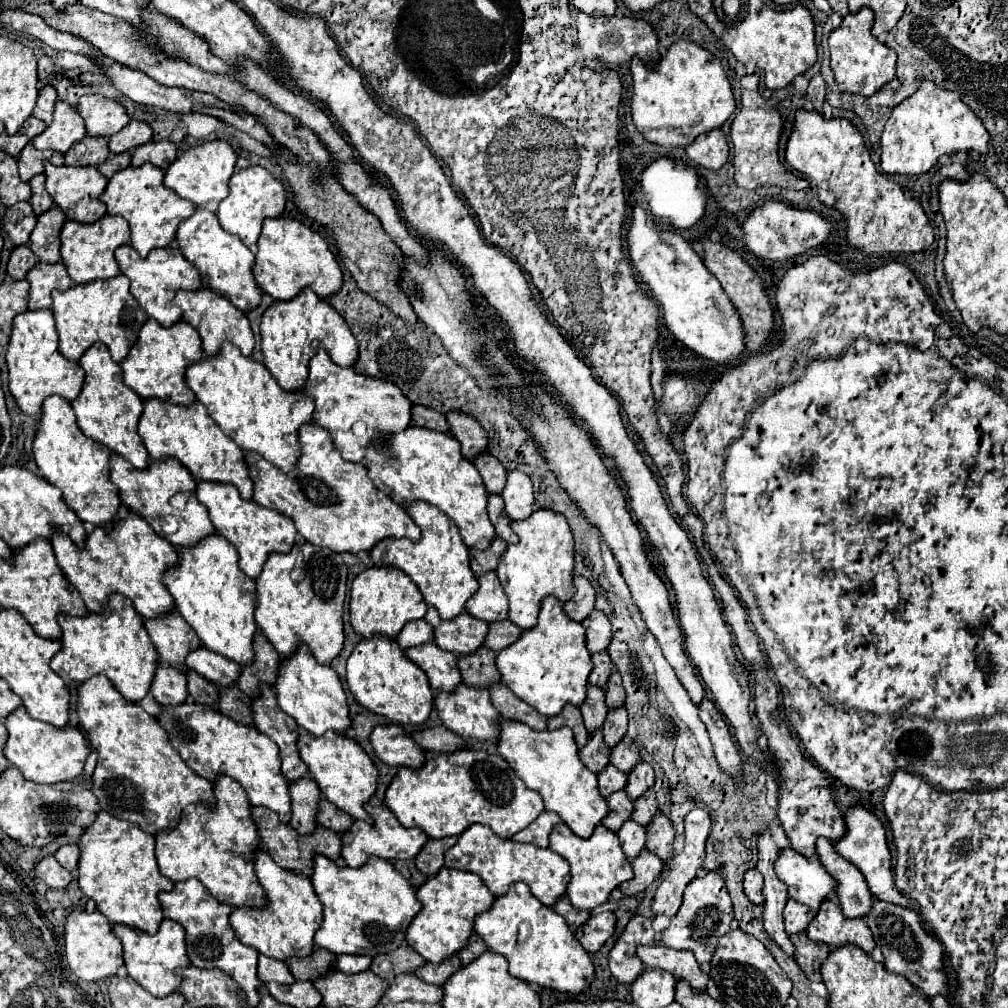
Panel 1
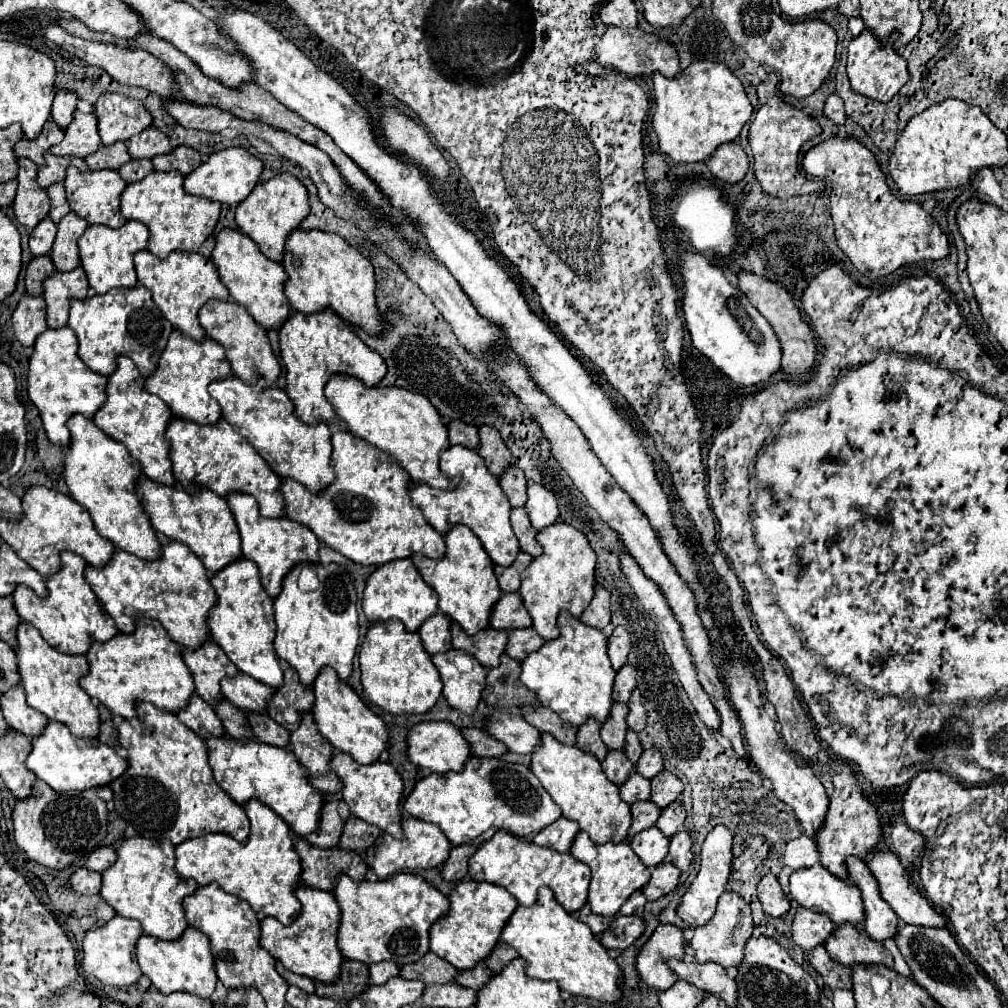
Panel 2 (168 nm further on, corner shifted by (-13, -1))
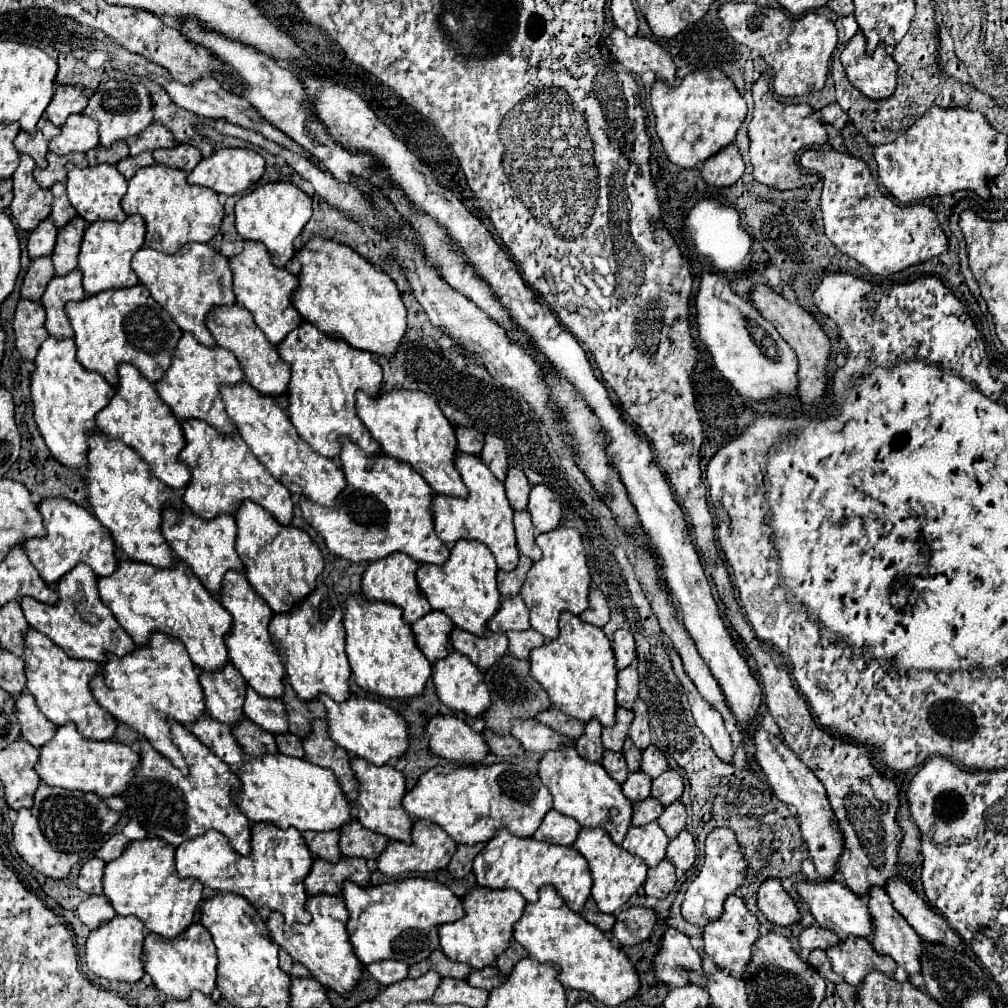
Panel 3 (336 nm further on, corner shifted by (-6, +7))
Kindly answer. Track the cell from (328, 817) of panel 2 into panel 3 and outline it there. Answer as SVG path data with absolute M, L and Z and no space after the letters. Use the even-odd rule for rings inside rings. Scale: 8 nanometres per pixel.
M304 831L302 837L312 855L326 861L338 861L338 857L342 857L338 849L338 831Z

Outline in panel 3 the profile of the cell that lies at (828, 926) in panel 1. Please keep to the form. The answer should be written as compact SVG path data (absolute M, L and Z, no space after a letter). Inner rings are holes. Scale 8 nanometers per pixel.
M848 937L844 943L830 947L826 955L832 963L832 969L852 985L858 985L870 969L880 969L888 977L892 977L896 969L896 963L890 957L880 955L870 941L862 937Z

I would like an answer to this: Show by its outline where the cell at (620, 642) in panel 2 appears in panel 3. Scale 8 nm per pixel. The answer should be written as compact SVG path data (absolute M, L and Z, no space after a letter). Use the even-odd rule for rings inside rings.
M618 629L612 639L612 649L616 657L616 667L624 669L628 667L636 657L634 657L634 637L626 629Z

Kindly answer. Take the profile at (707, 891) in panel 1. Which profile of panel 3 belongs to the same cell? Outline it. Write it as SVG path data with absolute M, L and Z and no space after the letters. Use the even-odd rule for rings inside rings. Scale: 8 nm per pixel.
M728 895L724 901L724 911L716 921L706 923L706 927L702 929L702 941L704 941L704 953L710 955L714 959L714 963L720 969L728 969L728 971L736 971L742 973L746 963L750 961L750 949L752 943L758 937L758 921L752 913L748 913L744 901L736 895Z

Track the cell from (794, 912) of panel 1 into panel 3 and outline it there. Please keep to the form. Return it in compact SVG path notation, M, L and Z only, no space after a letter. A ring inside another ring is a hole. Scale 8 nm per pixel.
M818 923L804 927L802 933L798 935L798 945L802 951L814 951L814 949L830 949L838 945L838 937L830 933L828 929L822 929Z

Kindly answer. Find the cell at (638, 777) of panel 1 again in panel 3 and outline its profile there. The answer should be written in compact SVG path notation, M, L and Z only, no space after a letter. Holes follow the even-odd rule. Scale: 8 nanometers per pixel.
M668 769L660 777L652 779L652 795L664 807L674 803L674 801L678 801L682 791L684 791L684 781L682 781L682 777L674 769Z

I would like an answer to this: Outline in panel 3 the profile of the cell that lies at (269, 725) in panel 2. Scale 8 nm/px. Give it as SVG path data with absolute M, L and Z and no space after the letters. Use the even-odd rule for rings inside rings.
M278 733L274 737L276 737L276 747L278 747L280 753L286 753L290 757L304 757L300 737L296 737L292 733Z

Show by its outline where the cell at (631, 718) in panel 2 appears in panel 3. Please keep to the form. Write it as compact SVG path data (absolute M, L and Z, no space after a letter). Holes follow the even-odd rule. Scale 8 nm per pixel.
M636 699L632 707L634 719L630 725L630 739L638 749L646 749L650 745L650 725L648 725L648 707L642 699Z

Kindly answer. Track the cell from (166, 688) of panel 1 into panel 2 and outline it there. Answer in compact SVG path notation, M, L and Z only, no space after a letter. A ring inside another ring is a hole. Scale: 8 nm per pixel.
M193 695L187 709L181 709L177 717L199 737L205 737L205 733L217 733L227 735L225 729L221 729L221 721L217 721L217 713L213 713L213 707L207 705L201 697Z

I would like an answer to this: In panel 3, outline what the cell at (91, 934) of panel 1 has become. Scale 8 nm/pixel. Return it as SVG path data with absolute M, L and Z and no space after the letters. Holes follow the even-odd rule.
M116 915L112 921L100 925L98 929L94 929L88 935L86 965L98 977L104 977L104 979L110 979L110 981L134 983L144 975L144 969L142 969L142 963L140 963L142 941L144 941L144 923L138 917Z

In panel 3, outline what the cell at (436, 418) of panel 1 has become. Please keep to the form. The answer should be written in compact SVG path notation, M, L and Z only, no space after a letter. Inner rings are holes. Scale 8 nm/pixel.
M456 427L456 441L458 441L458 451L480 455L484 445L484 435L470 427Z

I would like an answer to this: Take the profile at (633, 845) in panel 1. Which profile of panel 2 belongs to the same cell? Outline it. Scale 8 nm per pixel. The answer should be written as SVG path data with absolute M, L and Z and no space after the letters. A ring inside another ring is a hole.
M651 827L651 829L645 829L645 831L637 833L635 837L631 837L629 845L635 851L635 855L641 859L643 865L657 867L667 857L669 839L657 827Z

